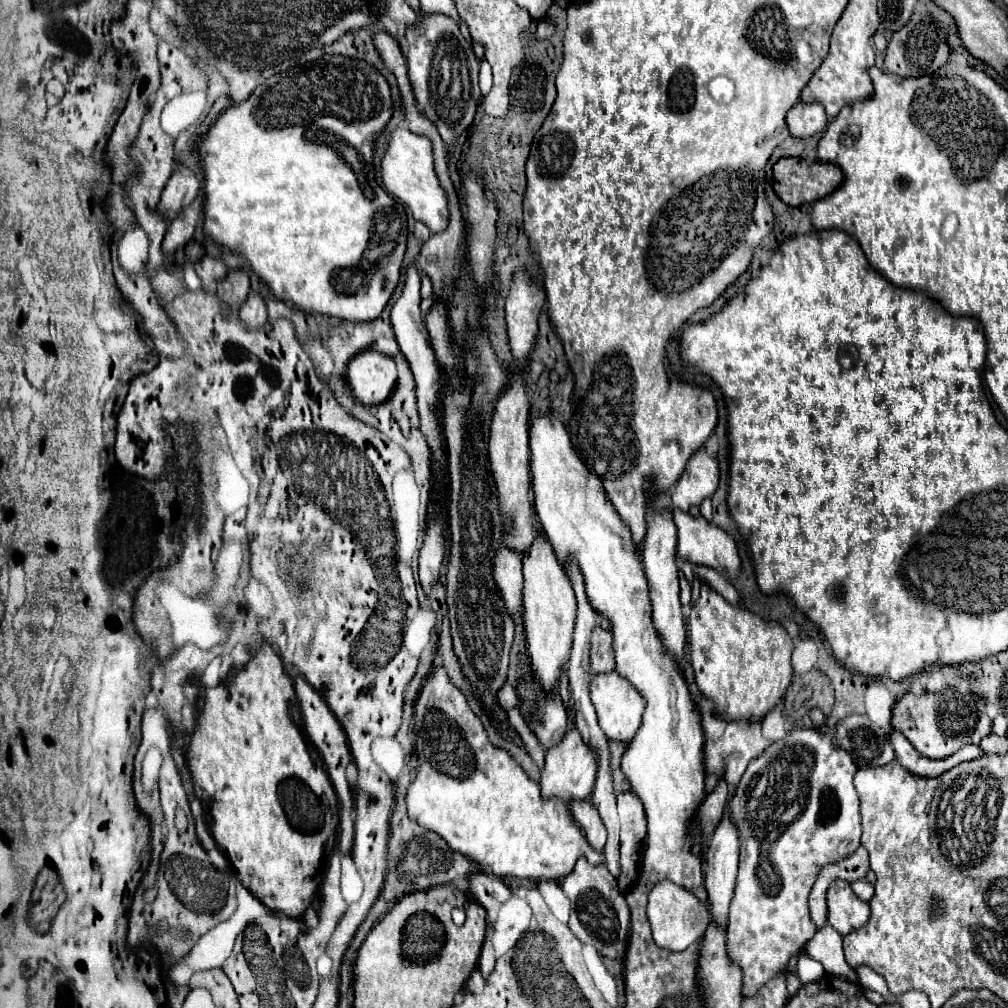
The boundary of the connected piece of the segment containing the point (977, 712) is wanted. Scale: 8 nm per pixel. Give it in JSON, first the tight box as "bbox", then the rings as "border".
{"bbox":[890,688,992,760],"border":[[[944,688],[938,694],[922,694],[906,704],[894,704],[890,728],[904,734],[922,756],[940,760],[968,744],[980,744],[980,740],[992,732],[992,720],[986,714],[986,704],[980,696]]]}

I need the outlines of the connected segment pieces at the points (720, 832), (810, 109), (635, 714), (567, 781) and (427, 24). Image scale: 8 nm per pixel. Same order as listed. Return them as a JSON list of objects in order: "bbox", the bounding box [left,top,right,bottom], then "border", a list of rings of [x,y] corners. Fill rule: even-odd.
[{"bbox":[704,808,740,926],"border":[[[726,808],[720,824],[716,826],[712,838],[708,840],[706,866],[704,866],[710,916],[712,916],[712,920],[720,922],[720,926],[726,926],[726,922],[728,922],[728,906],[730,906],[734,886],[736,886],[736,870],[738,870],[738,854],[740,854],[740,840],[738,838],[740,838],[740,832],[738,832],[736,824],[732,822],[732,816],[730,816],[730,812]]]},{"bbox":[786,100,826,138],"border":[[[798,100],[788,116],[786,116],[790,134],[794,138],[810,138],[818,132],[826,130],[826,112],[824,106],[820,106],[820,102],[812,102],[812,104],[804,104],[802,100]]]},{"bbox":[590,672,646,742],"border":[[[618,672],[596,674],[592,678],[592,682],[590,682],[590,698],[592,698],[592,704],[596,708],[600,728],[604,730],[604,734],[610,740],[630,742],[636,736],[636,732],[638,732],[638,728],[642,724],[642,714],[644,714],[646,700],[624,676],[620,676]]]},{"bbox":[540,728,598,804],"border":[[[572,728],[566,732],[566,736],[562,738],[560,744],[556,744],[554,748],[550,748],[546,752],[546,766],[542,770],[542,780],[540,780],[542,796],[544,798],[556,796],[556,798],[564,800],[566,804],[570,804],[572,798],[586,800],[594,788],[596,772],[598,772],[598,758],[594,754],[594,750],[582,740],[578,728]]]},{"bbox":[406,14,478,148],"border":[[[418,14],[416,22],[406,28],[408,42],[408,72],[416,94],[416,102],[440,130],[442,140],[452,148],[454,140],[472,124],[476,114],[478,88],[478,60],[472,52],[470,40],[460,32],[456,20],[446,14]]]}]

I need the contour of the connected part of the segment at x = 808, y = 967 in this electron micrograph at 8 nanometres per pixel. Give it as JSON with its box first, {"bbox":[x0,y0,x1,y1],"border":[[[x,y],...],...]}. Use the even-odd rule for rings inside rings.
{"bbox":[798,954,824,984],"border":[[[800,954],[800,960],[798,960],[798,978],[800,978],[800,982],[802,984],[816,982],[816,978],[822,978],[822,976],[824,976],[824,968],[820,966],[820,962],[812,960],[806,954]]]}

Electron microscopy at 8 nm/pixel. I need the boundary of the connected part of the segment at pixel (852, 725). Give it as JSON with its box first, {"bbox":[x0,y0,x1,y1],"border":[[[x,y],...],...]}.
{"bbox":[834,714,896,768],"border":[[[862,714],[840,720],[834,728],[834,742],[846,752],[852,752],[858,768],[884,766],[896,758],[890,744],[890,732],[872,724],[870,718]]]}

